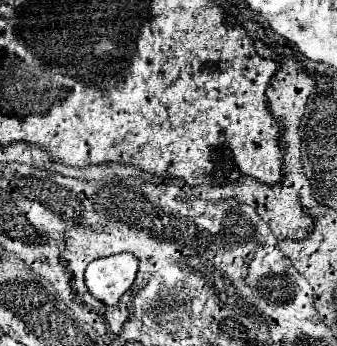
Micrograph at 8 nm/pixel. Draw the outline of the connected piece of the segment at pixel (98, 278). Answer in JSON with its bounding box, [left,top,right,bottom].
[85,253,139,307]

